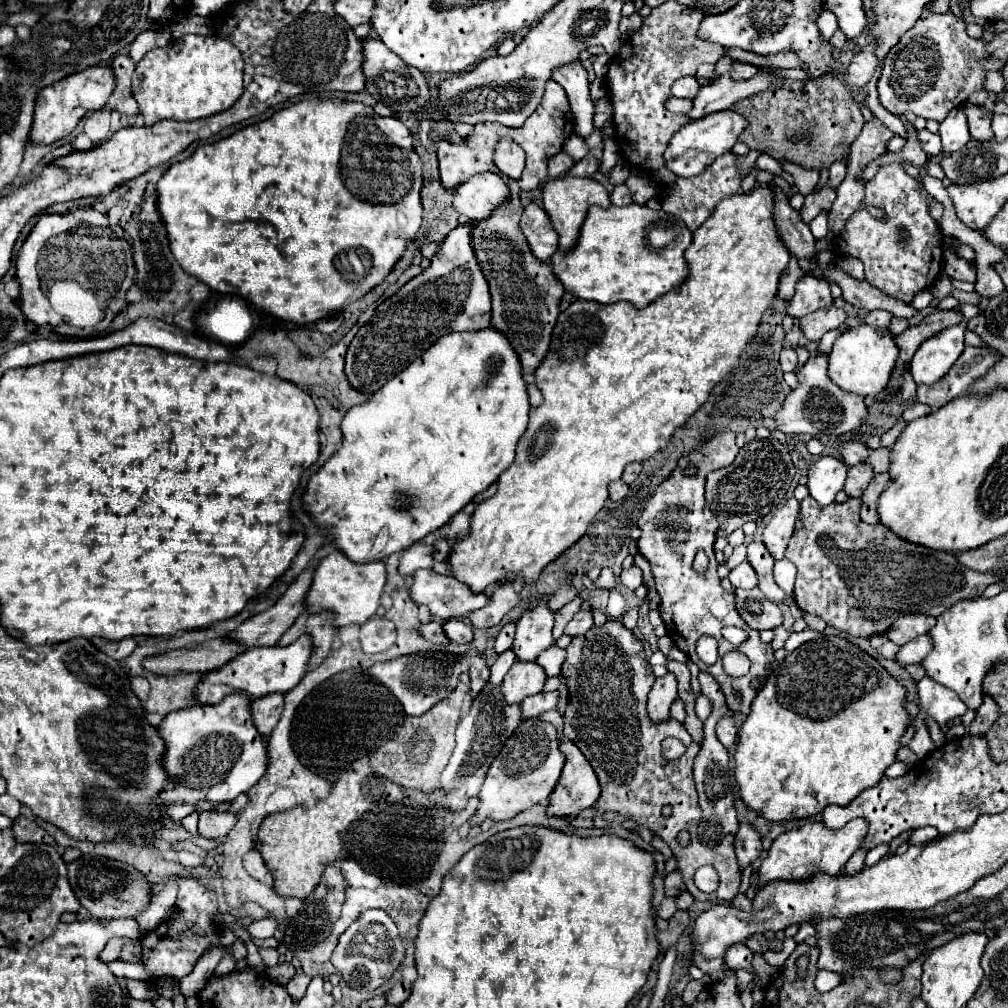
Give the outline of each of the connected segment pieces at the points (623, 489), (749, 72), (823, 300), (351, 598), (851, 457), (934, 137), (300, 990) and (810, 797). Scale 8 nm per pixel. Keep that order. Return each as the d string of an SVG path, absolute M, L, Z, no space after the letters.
M621 479L609 483L609 499L611 499L611 501L623 499L623 497L627 495L627 491L629 491L629 485L627 485L625 481L621 481Z
M735 61L733 67L731 67L731 71L729 71L729 75L731 75L733 79L751 79L757 71L759 71L759 67L755 67L755 65L751 65L751 63Z
M805 275L805 279L797 281L797 291L793 299L787 303L787 313L793 317L809 315L821 307L831 307L833 297L829 291L829 283L825 279L817 279L813 275Z
M333 551L325 559L319 561L319 565L313 573L313 583L307 591L305 607L309 613L333 611L335 613L335 619L333 619L335 627L345 627L351 623L361 625L369 617L375 615L385 581L387 581L387 573L385 573L383 561L357 565L357 563L351 563L341 551Z
M851 441L851 443L845 443L841 447L841 459L847 463L847 465L859 465L867 459L869 455L869 449L865 447L865 443L857 443L857 441Z
M923 129L919 133L919 143L921 143L921 149L927 153L927 159L937 157L941 153L941 139L937 133L929 133Z
M295 975L287 985L285 985L285 989L289 991L289 995L291 997L297 997L297 999L301 999L303 995L305 995L305 991L307 991L307 985L309 985L309 977L307 975Z
M823 635L821 639L809 641L805 645L801 645L799 649L795 649L793 653L789 653L783 663L773 665L773 671L767 679L767 683L761 687L759 695L753 699L751 703L751 713L745 719L745 723L739 729L739 741L737 741L737 749L735 749L735 781L739 785L739 795L741 801L751 809L757 811L759 815L763 815L767 821L791 821L791 819L805 819L811 815L821 813L827 805L835 803L839 807L847 805L853 797L857 797L863 789L875 787L875 783L879 783L879 779L883 777L885 769L895 761L897 749L901 747L899 739L907 727L907 723L911 721L907 709L903 707L905 701L905 687L901 687L881 665L879 661L875 661L871 655L863 653L859 647L855 647L853 643L835 637L835 635Z

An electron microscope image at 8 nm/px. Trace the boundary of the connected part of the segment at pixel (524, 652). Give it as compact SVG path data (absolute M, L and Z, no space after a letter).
M539 601L517 621L513 653L519 661L533 661L541 651L553 645L553 615L547 601Z

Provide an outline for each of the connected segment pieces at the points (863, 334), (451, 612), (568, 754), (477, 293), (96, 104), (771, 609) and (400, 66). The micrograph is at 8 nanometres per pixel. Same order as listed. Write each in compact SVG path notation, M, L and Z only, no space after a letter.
M869 325L849 327L843 335L835 339L831 353L827 355L827 361L829 361L827 375L843 391L857 393L861 397L869 397L869 395L877 397L885 391L889 383L897 355L899 355L899 349L895 345L895 339L889 335L889 331L875 329Z
M429 569L413 573L413 583L409 587L409 597L415 605L425 605L431 615L439 621L451 617L463 617L469 611L487 605L487 595L475 595L465 583L451 575L437 575Z
M569 741L559 743L561 753L565 755L565 767L561 779L549 797L547 815L549 817L573 817L583 809L595 805L599 799L599 781L595 771L583 753Z
M471 225L455 227L435 251L431 265L423 269L417 277L407 281L393 297L385 299L375 309L373 317L357 331L357 335L349 343L347 357L345 357L345 375L353 389L371 395L377 389L381 389L385 381L395 377L395 373L401 373L407 367L407 363L421 357L439 337L453 331L481 331L491 325L489 287L475 259L475 251L471 247L471 229L473 229Z
M111 65L91 67L91 69L85 69L83 73L69 75L53 83L51 87L45 87L35 99L35 115L33 115L29 141L37 145L51 145L55 141L61 141L77 127L77 123L83 119L85 113L101 109L111 97L113 89L115 89L115 77L113 77Z
M737 589L735 591L735 599L737 599L737 611L741 615L741 619L755 631L763 631L763 629L775 629L783 623L783 613L781 607L775 605L773 601L765 599L765 595L761 595L759 589Z
M363 39L363 71L365 71L365 91L375 99L391 107L395 113L415 113L419 107L429 103L429 87L421 71L405 65L393 51L389 51L379 39Z

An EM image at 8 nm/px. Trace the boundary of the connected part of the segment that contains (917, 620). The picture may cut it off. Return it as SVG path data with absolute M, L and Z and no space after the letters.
M903 615L901 619L897 619L893 623L893 627L889 627L889 631L885 635L895 645L905 645L915 637L929 633L933 625L935 625L935 617L929 617L929 615Z

